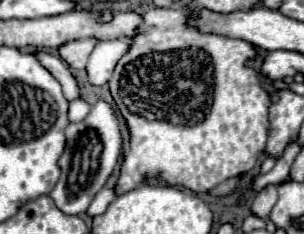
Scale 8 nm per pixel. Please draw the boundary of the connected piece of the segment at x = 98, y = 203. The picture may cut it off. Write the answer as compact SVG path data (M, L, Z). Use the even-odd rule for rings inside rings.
M113 174L109 180L107 180L107 184L99 190L99 194L93 198L93 202L91 202L91 206L87 208L87 214L91 216L91 218L95 218L95 216L99 216L101 212L105 212L107 210L107 206L115 200L115 194L113 194L113 186L115 186L115 180L117 180L117 176Z

